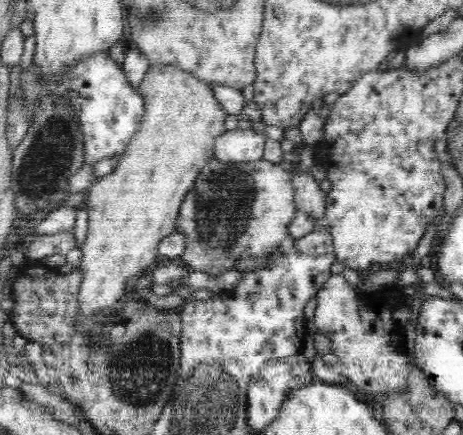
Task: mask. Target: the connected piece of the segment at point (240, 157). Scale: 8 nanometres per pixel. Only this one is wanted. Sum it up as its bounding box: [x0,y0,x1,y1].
[214,130,267,162]

